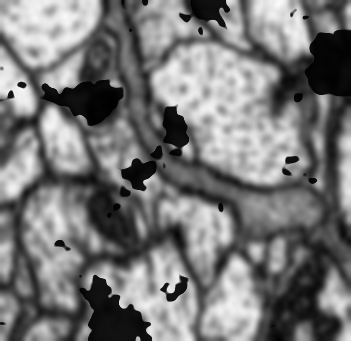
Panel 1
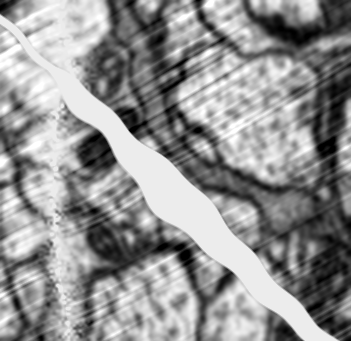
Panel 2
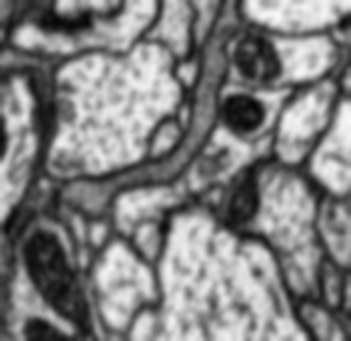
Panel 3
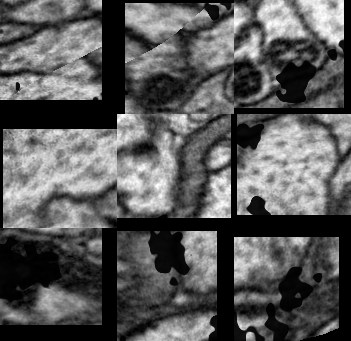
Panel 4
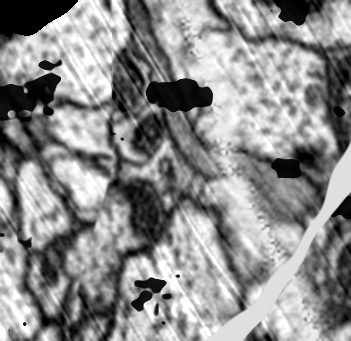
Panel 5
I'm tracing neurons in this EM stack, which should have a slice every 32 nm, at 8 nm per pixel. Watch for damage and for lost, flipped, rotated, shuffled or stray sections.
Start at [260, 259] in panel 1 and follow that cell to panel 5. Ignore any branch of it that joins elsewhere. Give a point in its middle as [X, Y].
[291, 235]

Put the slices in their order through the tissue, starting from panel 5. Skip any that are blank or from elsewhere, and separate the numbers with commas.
5, 3, 2, 4, 1

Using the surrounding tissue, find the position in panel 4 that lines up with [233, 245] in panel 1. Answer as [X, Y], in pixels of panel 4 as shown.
[125, 211]

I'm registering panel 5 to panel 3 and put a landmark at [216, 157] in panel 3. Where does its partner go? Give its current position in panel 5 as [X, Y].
[169, 167]

